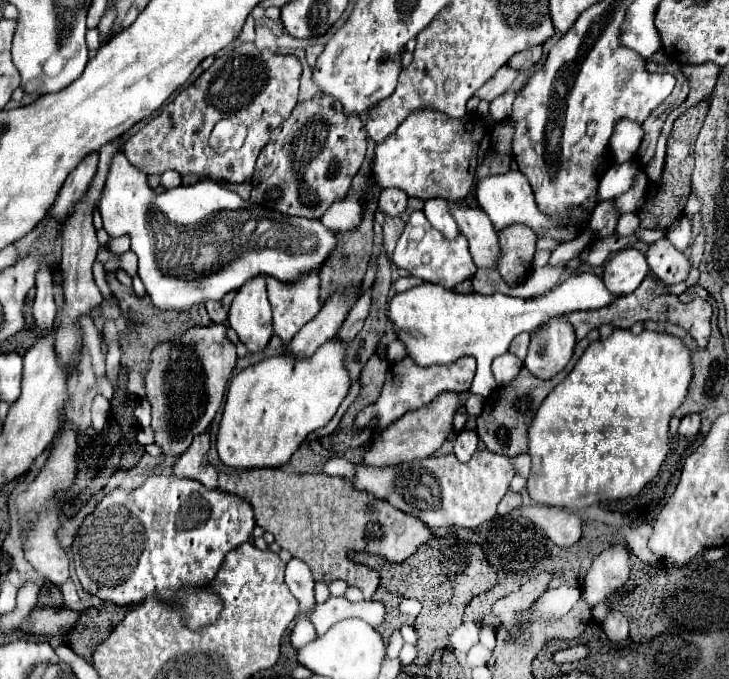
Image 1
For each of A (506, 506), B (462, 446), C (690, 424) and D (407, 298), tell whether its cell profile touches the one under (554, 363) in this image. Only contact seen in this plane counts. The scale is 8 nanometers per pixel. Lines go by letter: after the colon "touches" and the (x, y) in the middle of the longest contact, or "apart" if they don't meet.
A: apart
B: apart
C: apart
D: touches (548, 320)

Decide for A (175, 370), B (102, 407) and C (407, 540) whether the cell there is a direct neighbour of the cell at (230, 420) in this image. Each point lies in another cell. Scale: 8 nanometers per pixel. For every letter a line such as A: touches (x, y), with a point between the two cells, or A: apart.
A: touches (225, 392)
B: apart
C: touches (261, 468)

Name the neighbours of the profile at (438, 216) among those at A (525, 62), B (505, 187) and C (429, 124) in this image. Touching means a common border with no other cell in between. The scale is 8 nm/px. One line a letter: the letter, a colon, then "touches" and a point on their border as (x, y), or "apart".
A: apart
B: apart
C: touches (438, 196)

